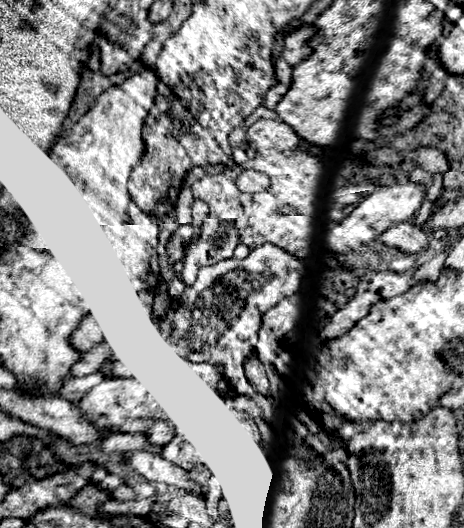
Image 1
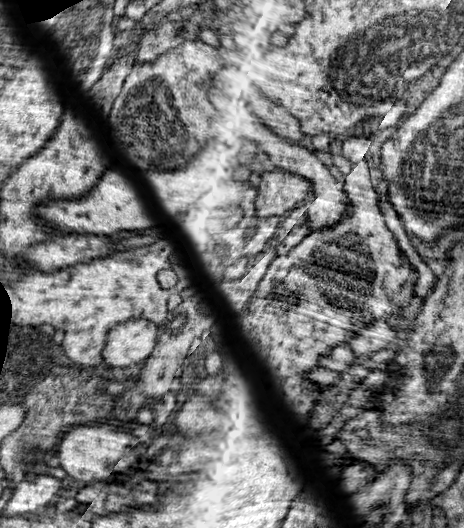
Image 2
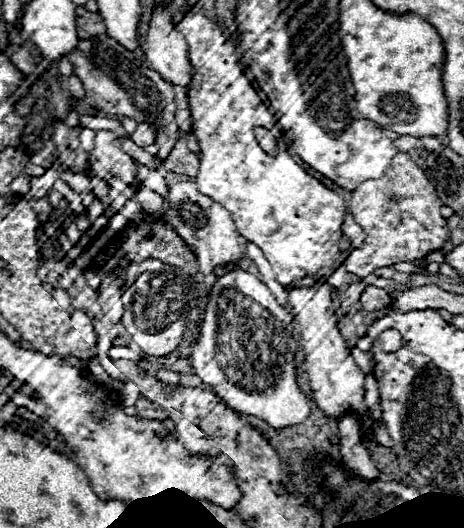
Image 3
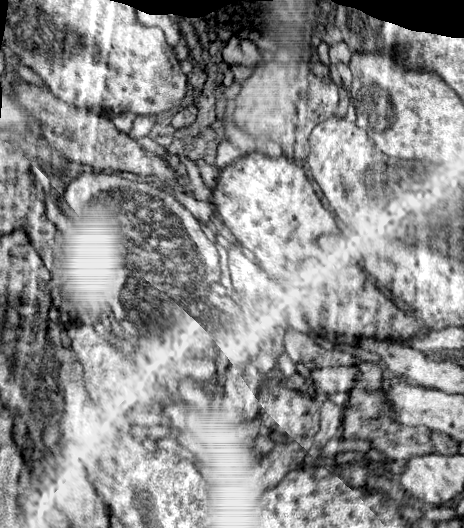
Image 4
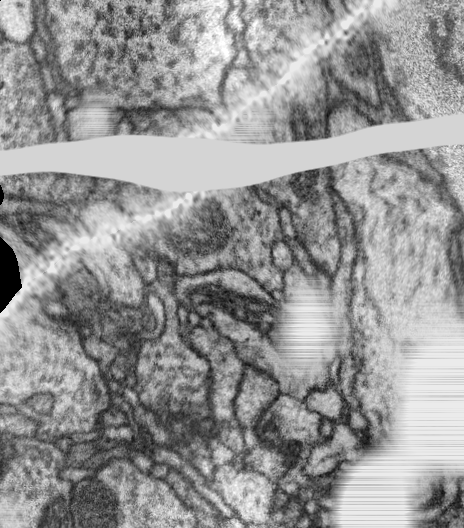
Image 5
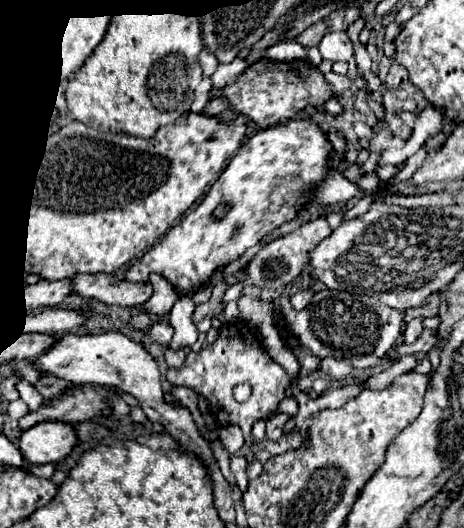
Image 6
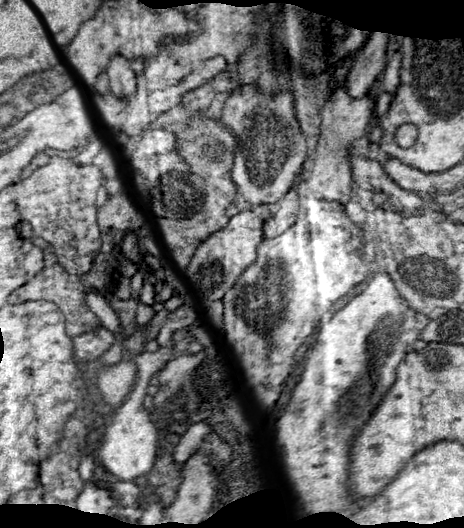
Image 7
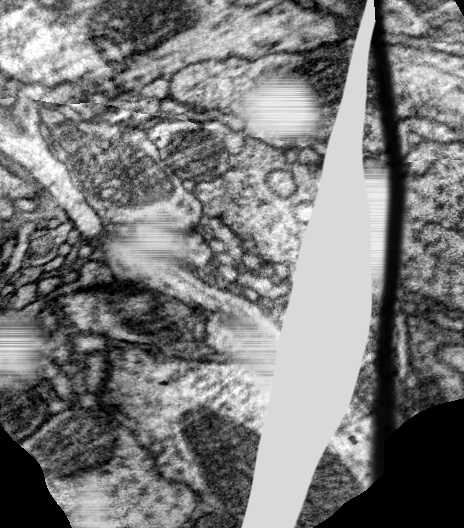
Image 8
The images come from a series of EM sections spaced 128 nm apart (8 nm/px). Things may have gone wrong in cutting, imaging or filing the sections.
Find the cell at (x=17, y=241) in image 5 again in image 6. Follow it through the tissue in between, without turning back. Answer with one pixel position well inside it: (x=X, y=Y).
(x=42, y=294)

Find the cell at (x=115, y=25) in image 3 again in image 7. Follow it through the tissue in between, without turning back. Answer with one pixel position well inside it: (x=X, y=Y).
(x=188, y=508)

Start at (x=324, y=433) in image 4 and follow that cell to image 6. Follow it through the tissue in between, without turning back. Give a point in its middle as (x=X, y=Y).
(x=175, y=359)

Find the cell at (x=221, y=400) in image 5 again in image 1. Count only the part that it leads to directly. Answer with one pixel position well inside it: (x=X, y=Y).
(x=277, y=322)

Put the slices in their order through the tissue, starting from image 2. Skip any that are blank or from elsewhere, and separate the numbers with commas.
2, 7, 3, 4, 6, 8, 1, 5

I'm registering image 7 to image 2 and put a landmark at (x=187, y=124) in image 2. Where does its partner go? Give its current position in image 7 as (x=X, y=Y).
(x=423, y=251)

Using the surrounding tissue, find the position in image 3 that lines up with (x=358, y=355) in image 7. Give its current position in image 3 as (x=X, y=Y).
(x=322, y=124)

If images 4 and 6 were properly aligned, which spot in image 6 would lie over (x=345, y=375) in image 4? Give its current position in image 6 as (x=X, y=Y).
(x=174, y=336)

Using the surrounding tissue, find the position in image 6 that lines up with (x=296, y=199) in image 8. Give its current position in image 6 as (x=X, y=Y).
(x=252, y=385)

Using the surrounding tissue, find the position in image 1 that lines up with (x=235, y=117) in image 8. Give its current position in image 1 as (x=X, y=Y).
(x=184, y=165)

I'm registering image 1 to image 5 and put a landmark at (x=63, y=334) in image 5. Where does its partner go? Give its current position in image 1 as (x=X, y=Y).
(x=421, y=302)

